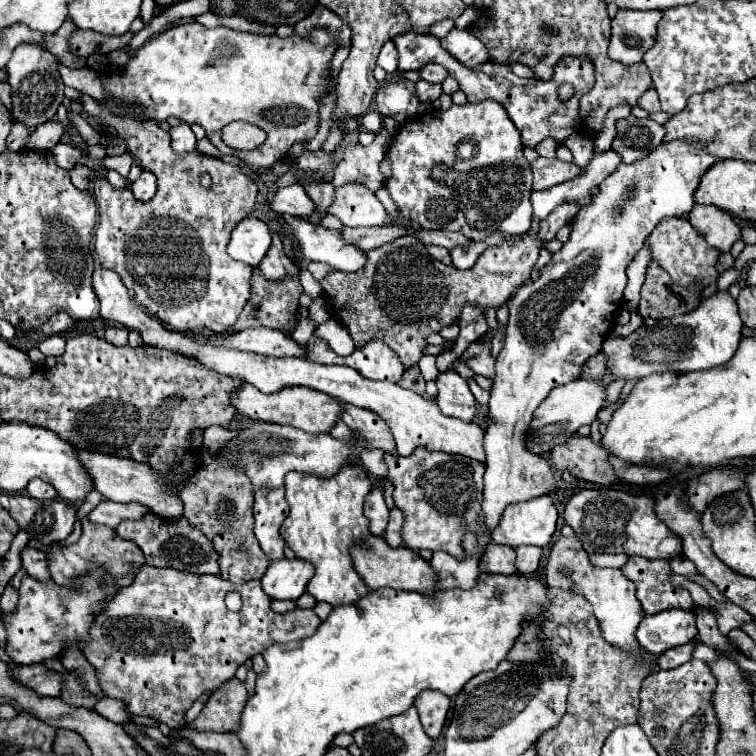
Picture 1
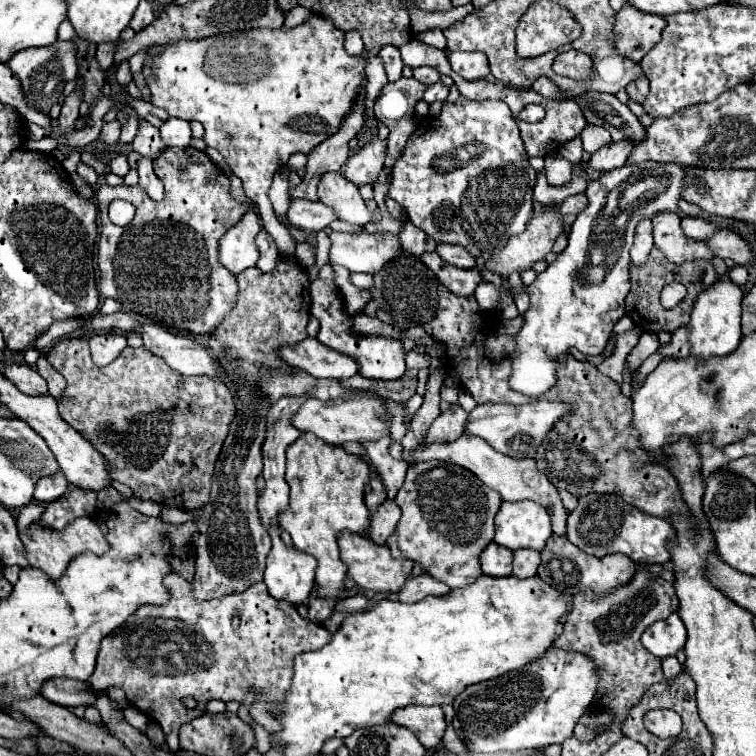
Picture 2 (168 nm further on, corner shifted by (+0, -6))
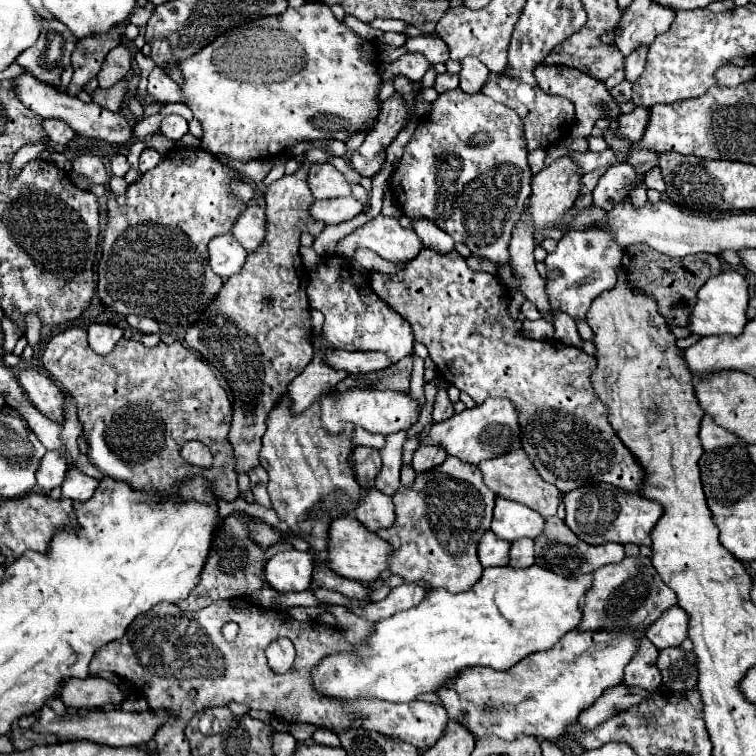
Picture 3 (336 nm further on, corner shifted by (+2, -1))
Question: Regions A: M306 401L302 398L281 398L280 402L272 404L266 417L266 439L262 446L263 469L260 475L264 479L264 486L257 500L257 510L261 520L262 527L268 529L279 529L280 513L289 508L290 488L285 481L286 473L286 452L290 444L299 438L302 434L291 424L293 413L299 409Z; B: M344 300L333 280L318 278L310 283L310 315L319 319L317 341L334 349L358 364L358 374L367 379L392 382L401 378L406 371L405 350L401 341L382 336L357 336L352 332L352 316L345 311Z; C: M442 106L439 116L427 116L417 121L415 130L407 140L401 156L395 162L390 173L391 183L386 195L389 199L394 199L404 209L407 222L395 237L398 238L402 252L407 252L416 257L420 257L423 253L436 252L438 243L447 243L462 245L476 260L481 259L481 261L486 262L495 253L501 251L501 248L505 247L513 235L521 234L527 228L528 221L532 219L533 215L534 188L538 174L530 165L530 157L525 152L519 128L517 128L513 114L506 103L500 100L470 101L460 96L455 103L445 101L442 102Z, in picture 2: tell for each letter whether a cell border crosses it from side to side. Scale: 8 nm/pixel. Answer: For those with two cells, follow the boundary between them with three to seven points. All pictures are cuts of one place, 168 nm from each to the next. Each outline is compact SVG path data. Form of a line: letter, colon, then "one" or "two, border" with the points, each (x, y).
A: one
B: one
C: two, border (406, 219), (419, 226), (437, 244)

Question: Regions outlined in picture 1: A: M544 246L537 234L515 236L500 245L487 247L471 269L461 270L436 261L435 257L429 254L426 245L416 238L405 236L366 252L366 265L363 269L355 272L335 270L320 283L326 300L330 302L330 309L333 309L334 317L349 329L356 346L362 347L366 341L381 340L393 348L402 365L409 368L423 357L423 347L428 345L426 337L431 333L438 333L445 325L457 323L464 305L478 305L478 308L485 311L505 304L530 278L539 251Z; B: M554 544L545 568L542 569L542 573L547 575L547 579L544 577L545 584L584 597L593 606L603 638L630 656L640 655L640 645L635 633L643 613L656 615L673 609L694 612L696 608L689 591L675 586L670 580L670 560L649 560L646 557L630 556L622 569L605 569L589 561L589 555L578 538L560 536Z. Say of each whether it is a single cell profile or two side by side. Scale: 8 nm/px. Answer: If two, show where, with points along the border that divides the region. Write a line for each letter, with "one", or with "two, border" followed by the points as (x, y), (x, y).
A: one
B: two, border (622, 569), (622, 573), (635, 585), (636, 599), (640, 603), (643, 612)

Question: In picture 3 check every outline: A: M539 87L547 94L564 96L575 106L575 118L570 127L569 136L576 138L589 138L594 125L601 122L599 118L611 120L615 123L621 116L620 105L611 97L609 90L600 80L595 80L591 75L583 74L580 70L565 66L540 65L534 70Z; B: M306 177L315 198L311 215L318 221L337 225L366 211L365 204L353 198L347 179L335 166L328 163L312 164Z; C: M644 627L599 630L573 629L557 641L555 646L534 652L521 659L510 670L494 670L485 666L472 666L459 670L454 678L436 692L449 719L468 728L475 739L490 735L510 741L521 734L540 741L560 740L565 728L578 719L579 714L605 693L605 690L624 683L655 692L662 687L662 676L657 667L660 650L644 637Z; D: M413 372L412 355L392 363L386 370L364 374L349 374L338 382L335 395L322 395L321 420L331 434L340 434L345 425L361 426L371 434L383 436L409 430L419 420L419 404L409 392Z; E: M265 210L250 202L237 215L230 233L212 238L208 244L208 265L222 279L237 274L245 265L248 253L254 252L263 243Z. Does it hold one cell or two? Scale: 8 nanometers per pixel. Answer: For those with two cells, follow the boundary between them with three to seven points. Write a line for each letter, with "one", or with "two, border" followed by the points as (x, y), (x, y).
A: one
B: two, border (350, 195), (332, 197), (315, 200)
C: two, border (644, 637), (639, 641), (634, 656), (624, 666), (623, 682)
D: two, border (408, 391), (353, 387), (342, 392), (335, 392)
E: two, border (230, 232), (238, 243), (247, 253)

